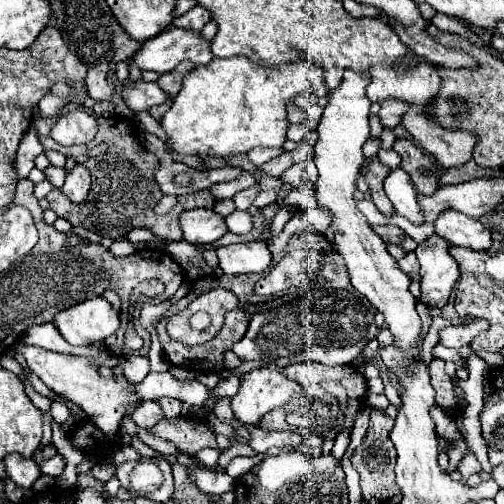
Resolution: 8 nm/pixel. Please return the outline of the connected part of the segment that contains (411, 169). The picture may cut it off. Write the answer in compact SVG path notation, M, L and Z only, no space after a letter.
M397 139L393 145L393 151L399 153L399 157L401 157L399 167L411 175L411 181L415 183L417 191L421 195L435 193L435 189L439 187L435 161L431 161L431 157L427 157L427 153L423 153L419 147L415 147L411 139Z

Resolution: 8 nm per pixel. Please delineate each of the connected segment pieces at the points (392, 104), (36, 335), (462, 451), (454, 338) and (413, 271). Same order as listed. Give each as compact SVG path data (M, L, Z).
M383 101L381 111L377 115L379 115L383 127L397 131L397 127L399 127L399 113L405 113L405 111L407 111L407 105L399 105L397 101Z
M53 323L31 327L25 333L25 343L39 345L43 349L65 353L65 355L91 355L91 357L95 357L99 351L105 349L101 343L99 345L89 345L89 347L73 347L61 337L61 333L57 331L57 327Z
M464 441L453 442L452 445L448 447L449 465L446 469L448 474L451 474L456 470L460 460L468 452L467 444Z
M475 319L461 327L445 327L441 331L441 343L445 347L459 349L463 345L469 345L481 331L487 331L487 329L489 329L489 323L485 319Z
M407 253L405 259L399 261L399 265L401 265L401 269L409 275L411 281L419 281L419 261L417 261L415 253Z

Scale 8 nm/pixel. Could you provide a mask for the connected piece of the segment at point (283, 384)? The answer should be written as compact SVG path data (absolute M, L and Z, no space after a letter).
M255 369L241 379L241 389L231 399L231 407L239 421L257 425L271 409L297 399L303 399L301 387L287 379L281 369Z

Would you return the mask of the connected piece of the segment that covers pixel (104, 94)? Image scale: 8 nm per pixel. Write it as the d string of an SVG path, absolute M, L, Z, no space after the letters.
M97 65L85 77L85 85L89 89L89 97L95 99L95 101L111 101L111 97L115 93L115 89L111 85L107 85L107 81L105 81L107 71L109 71L107 65Z

